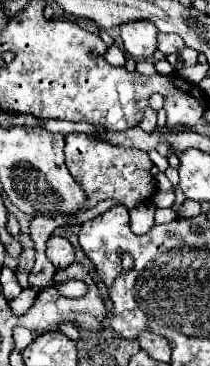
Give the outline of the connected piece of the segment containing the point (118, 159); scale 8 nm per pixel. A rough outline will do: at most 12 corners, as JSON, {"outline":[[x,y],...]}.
{"outline":[[71,133],[65,163],[87,209],[153,197],[145,151]]}

